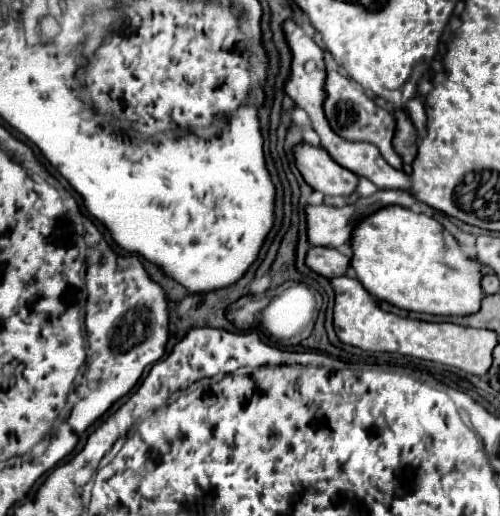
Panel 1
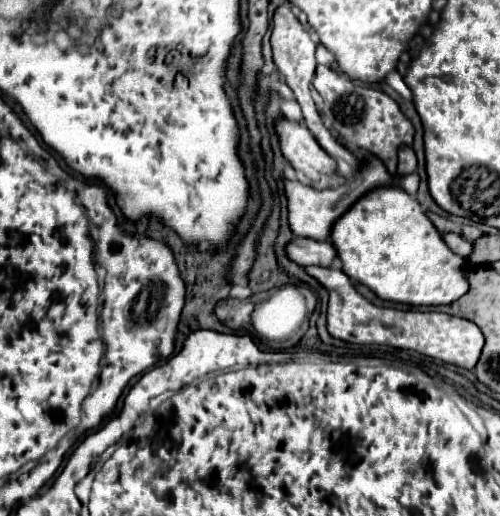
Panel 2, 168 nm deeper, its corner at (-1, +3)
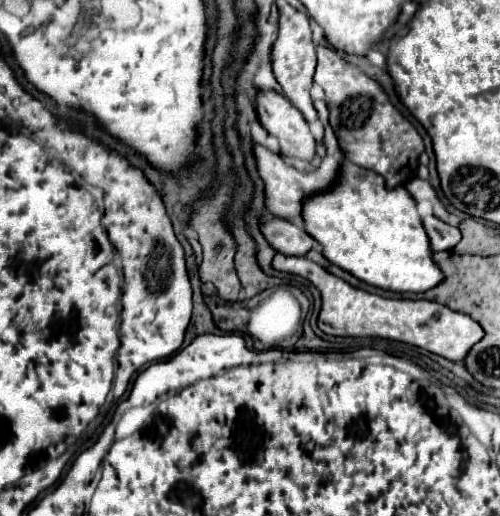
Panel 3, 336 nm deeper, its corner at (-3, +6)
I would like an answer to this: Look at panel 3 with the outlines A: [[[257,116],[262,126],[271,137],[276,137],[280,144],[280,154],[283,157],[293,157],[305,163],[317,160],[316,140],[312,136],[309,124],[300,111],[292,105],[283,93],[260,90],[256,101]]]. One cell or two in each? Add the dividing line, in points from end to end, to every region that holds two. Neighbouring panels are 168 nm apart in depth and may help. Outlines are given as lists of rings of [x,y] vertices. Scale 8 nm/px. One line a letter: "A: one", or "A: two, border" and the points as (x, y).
A: one

